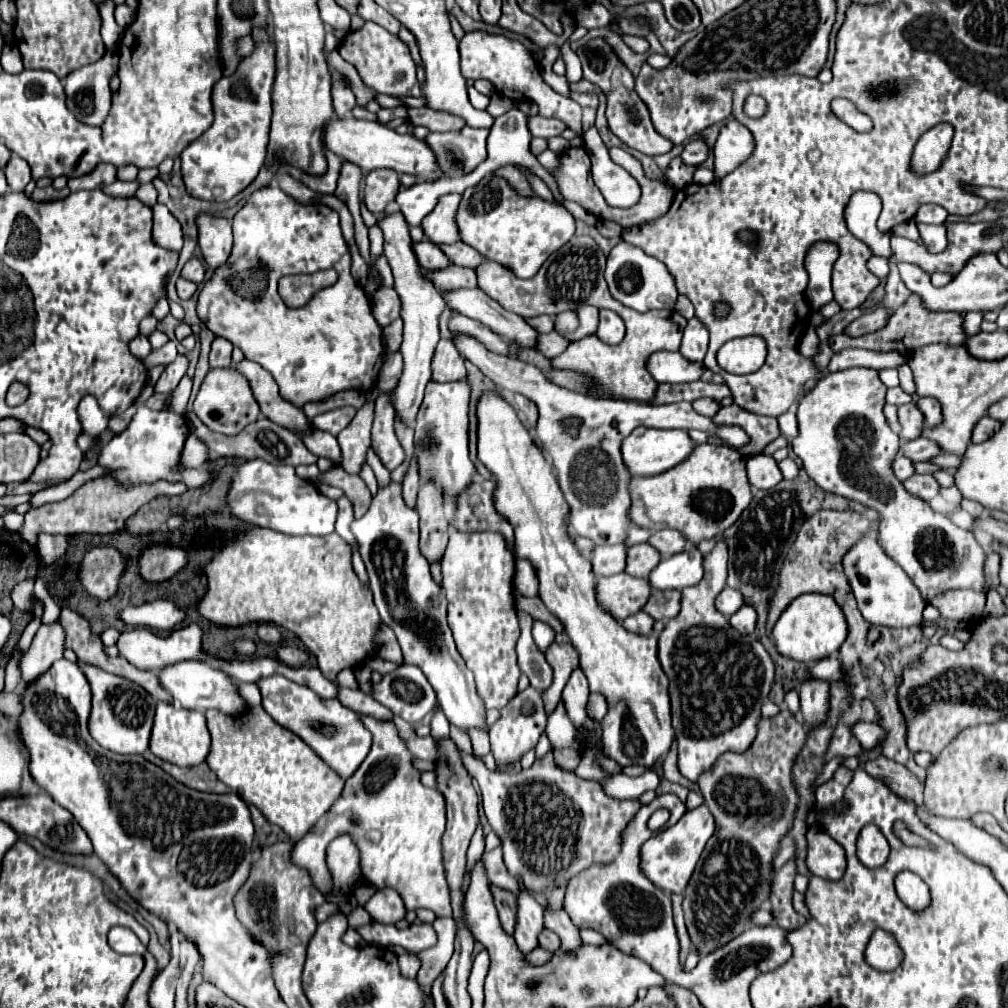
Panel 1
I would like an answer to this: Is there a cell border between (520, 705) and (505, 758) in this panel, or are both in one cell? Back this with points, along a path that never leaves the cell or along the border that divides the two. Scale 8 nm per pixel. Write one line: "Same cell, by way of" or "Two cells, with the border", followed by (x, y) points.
Same cell, by way of (504, 736)

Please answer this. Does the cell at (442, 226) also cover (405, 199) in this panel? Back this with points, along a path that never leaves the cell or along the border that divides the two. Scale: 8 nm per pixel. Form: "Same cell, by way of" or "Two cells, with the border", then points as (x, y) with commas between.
Two cells, with the border (421, 225), (424, 217), (431, 213), (432, 209), (435, 209), (437, 200), (441, 196), (448, 193), (461, 194)

